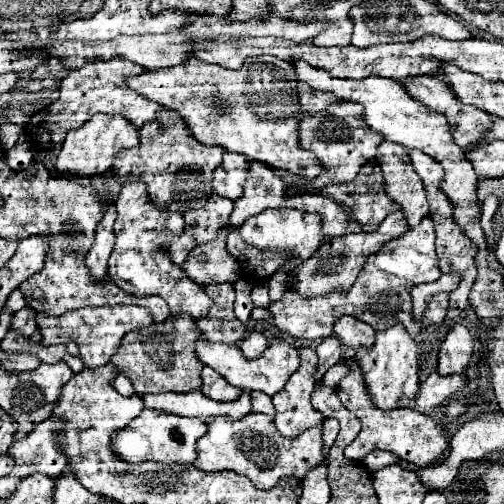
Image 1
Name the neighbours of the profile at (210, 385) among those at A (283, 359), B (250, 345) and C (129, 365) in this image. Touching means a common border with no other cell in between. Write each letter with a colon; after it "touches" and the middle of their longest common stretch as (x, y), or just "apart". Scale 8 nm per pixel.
A: touches (223, 377)
B: apart
C: touches (200, 378)

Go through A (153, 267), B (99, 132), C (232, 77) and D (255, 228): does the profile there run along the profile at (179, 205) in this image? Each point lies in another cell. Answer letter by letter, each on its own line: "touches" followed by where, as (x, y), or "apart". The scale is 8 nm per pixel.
A: touches (152, 201)
B: touches (126, 148)
C: touches (190, 133)
D: apart

